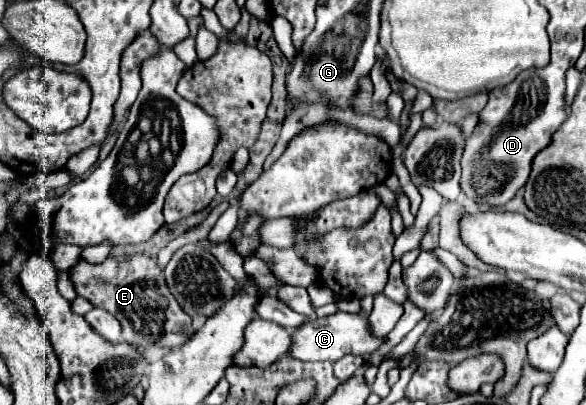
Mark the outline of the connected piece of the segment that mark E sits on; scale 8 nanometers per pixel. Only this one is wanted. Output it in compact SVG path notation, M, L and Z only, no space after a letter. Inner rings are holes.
M145 253L135 255L109 255L103 263L89 263L79 259L71 267L69 277L73 281L75 293L85 297L93 307L101 307L121 323L123 341L131 347L147 347L159 343L159 347L179 347L191 333L191 317L183 313L175 297L167 289L161 267Z

